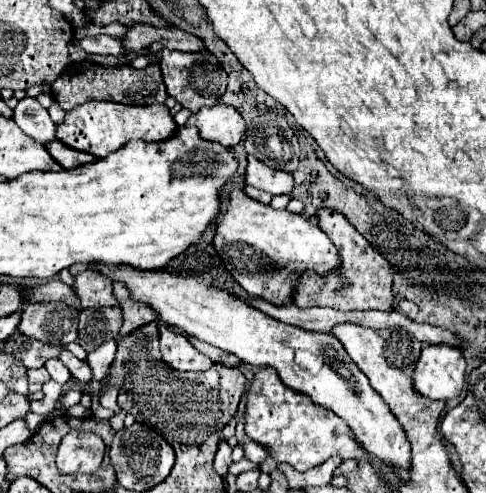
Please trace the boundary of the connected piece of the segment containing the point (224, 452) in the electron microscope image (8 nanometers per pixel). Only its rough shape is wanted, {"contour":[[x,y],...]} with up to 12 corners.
{"contour":[[226,441],[218,447],[214,469],[224,477],[232,465],[232,449]]}

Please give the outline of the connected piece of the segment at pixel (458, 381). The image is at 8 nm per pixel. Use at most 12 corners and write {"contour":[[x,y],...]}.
{"contour":[[424,345],[416,393],[454,399],[466,361],[458,347]]}

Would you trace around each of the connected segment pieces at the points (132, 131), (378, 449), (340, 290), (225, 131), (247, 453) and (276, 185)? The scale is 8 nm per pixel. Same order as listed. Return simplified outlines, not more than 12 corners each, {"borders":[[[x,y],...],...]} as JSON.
{"borders":[[[90,101],[66,113],[56,139],[106,157],[132,139],[176,135],[166,105]],[[96,267],[168,325],[274,367],[410,469],[410,441],[332,333],[280,323],[202,279]],[[342,213],[314,217],[342,259],[294,283],[298,307],[388,309],[392,265]],[[230,105],[190,115],[200,139],[236,147],[246,123]],[[244,423],[236,425],[238,445],[244,457],[258,465],[266,459],[266,451],[260,443],[252,441],[244,433]],[[248,155],[244,183],[270,195],[290,195],[290,173]]]}

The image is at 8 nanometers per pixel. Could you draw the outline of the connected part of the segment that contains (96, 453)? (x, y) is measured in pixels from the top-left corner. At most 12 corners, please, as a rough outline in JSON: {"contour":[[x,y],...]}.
{"contour":[[72,431],[58,449],[62,473],[94,473],[104,443]]}

